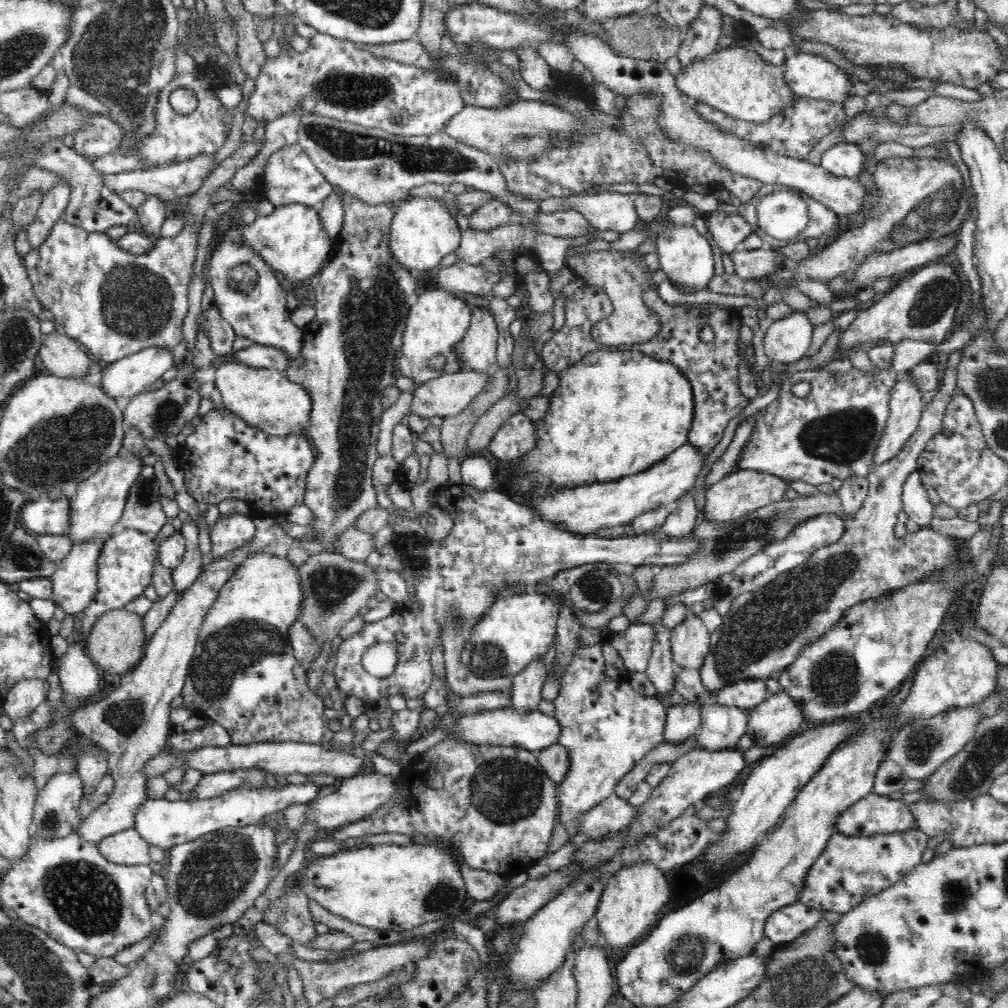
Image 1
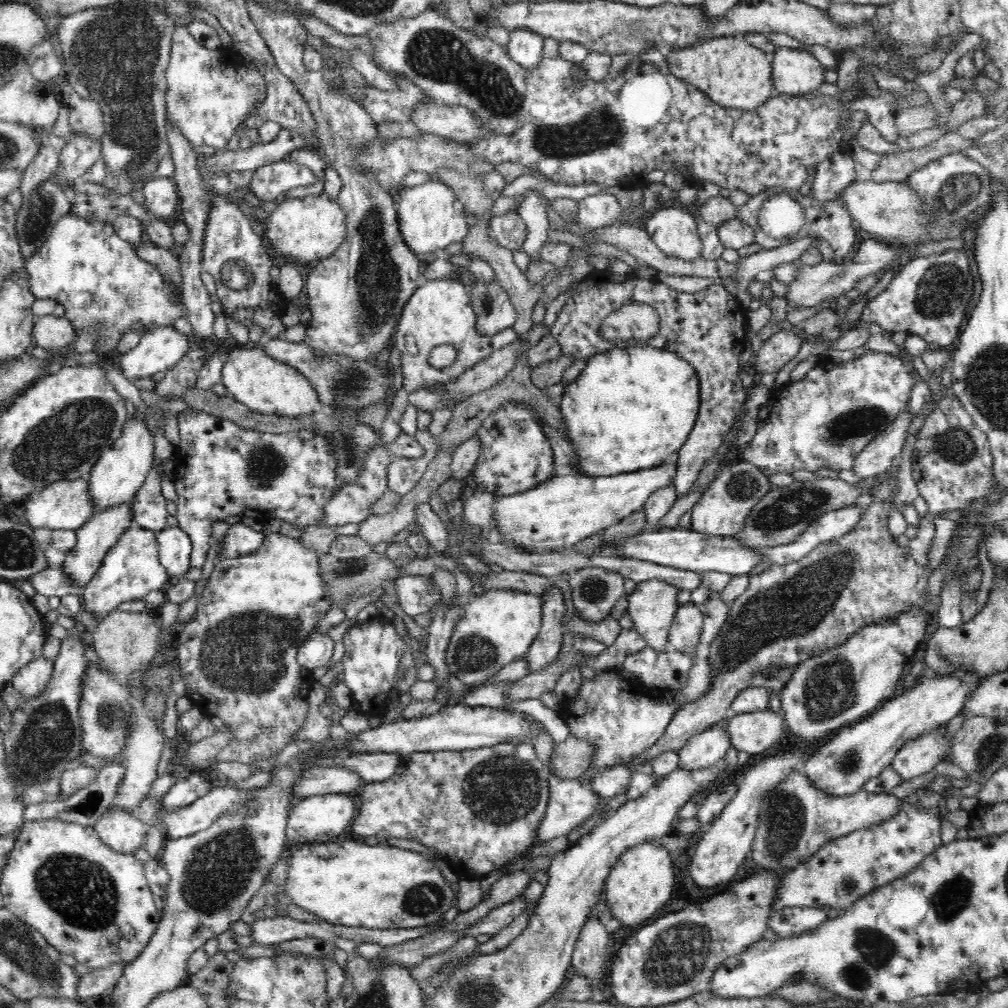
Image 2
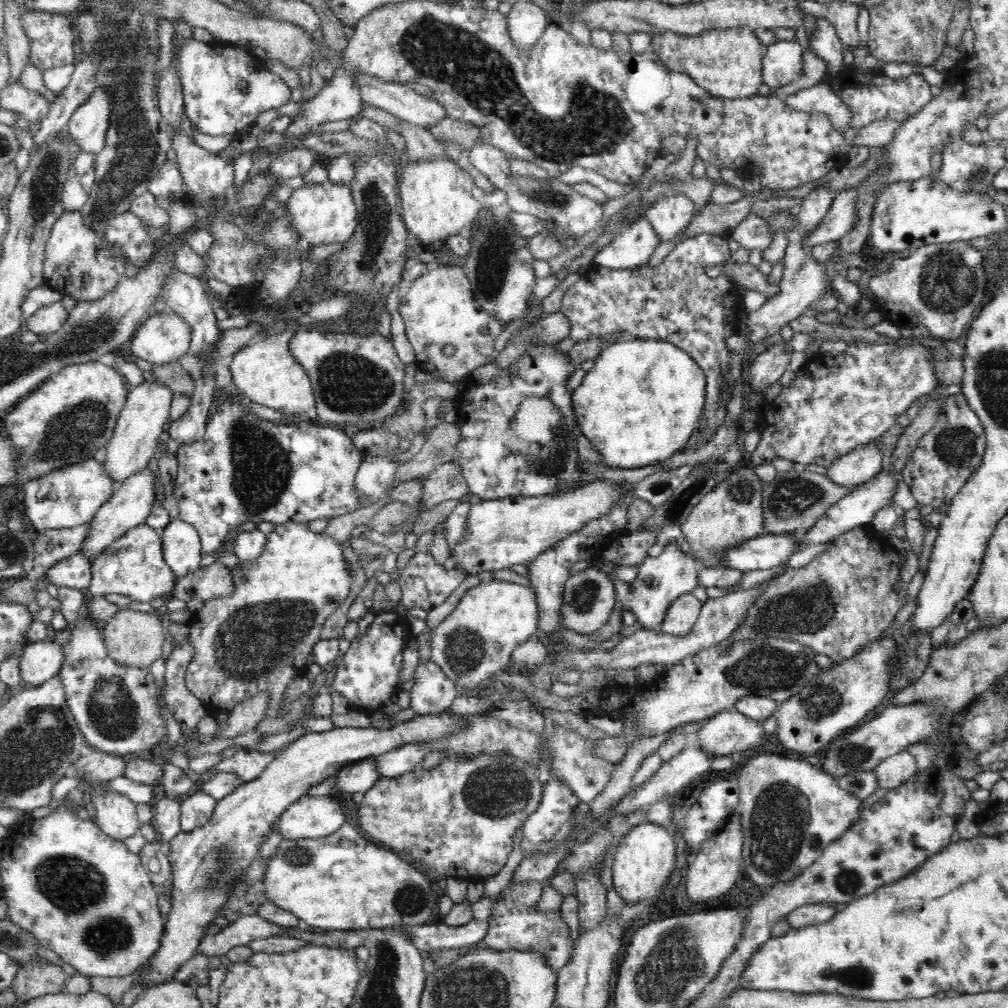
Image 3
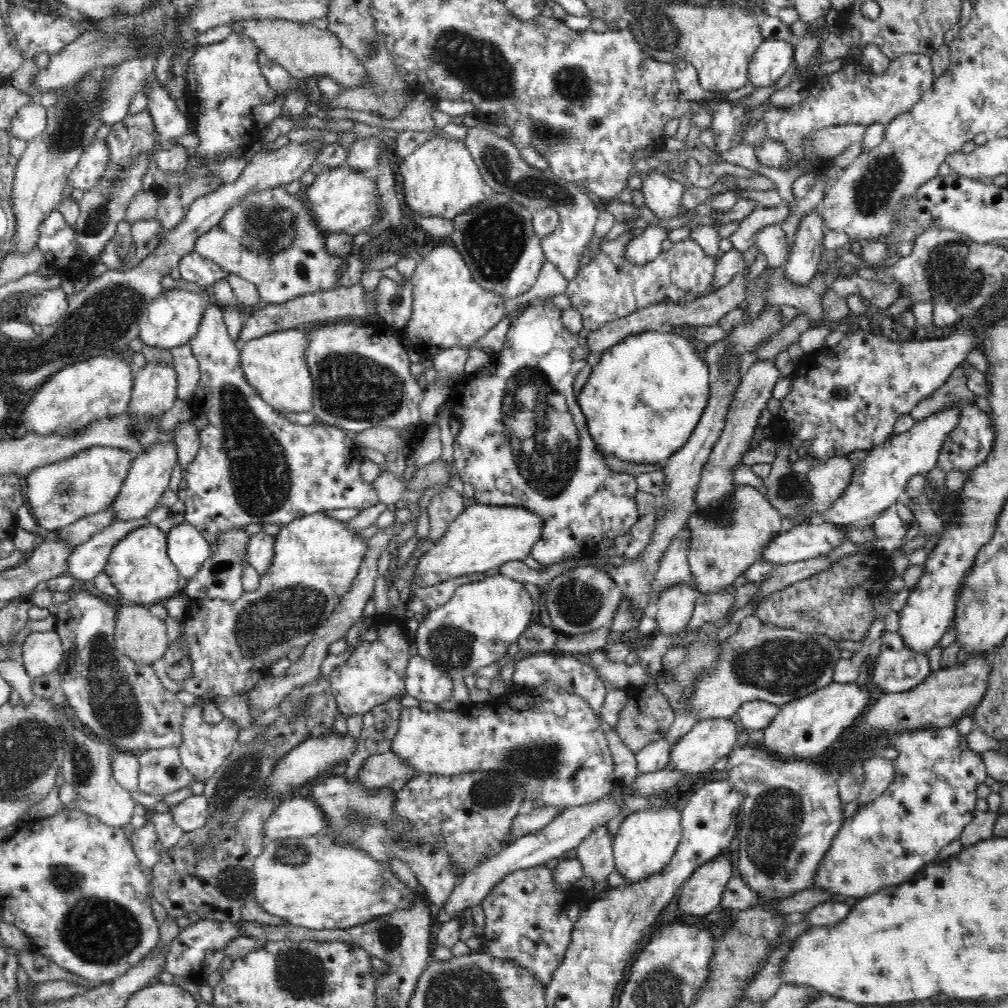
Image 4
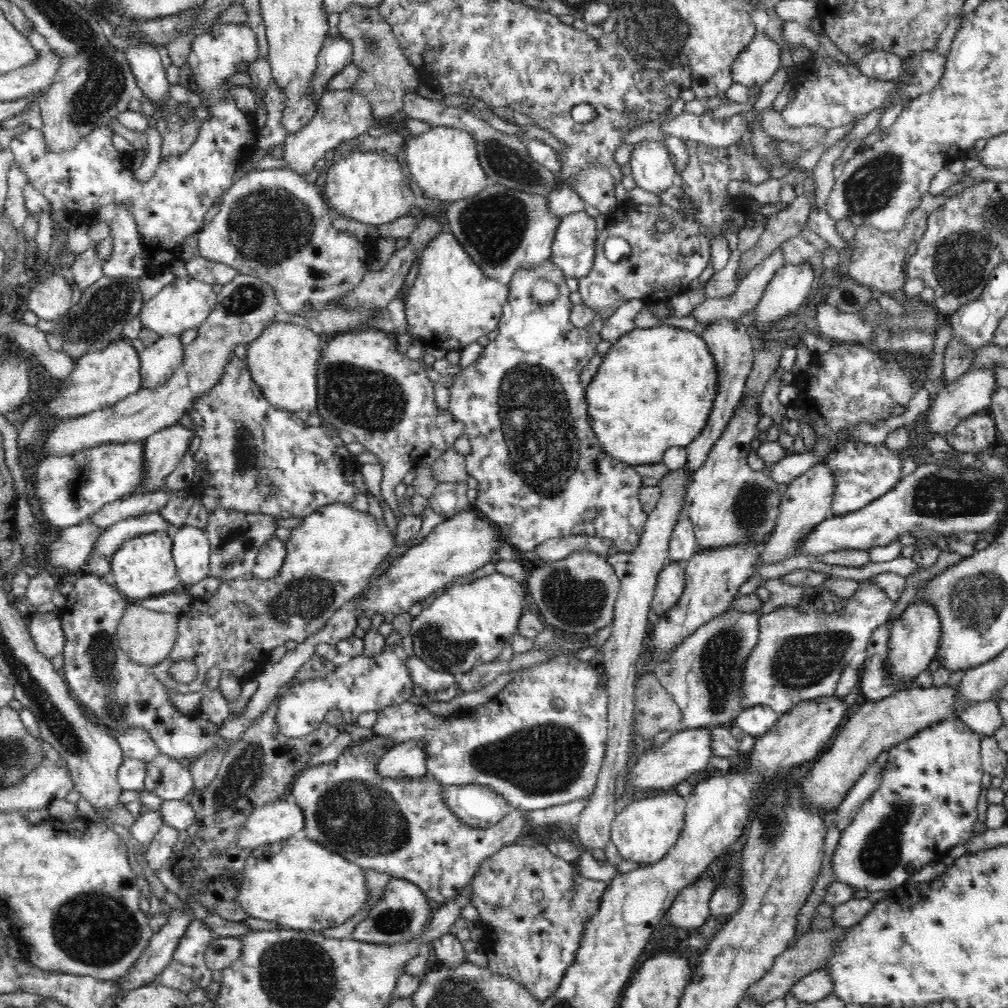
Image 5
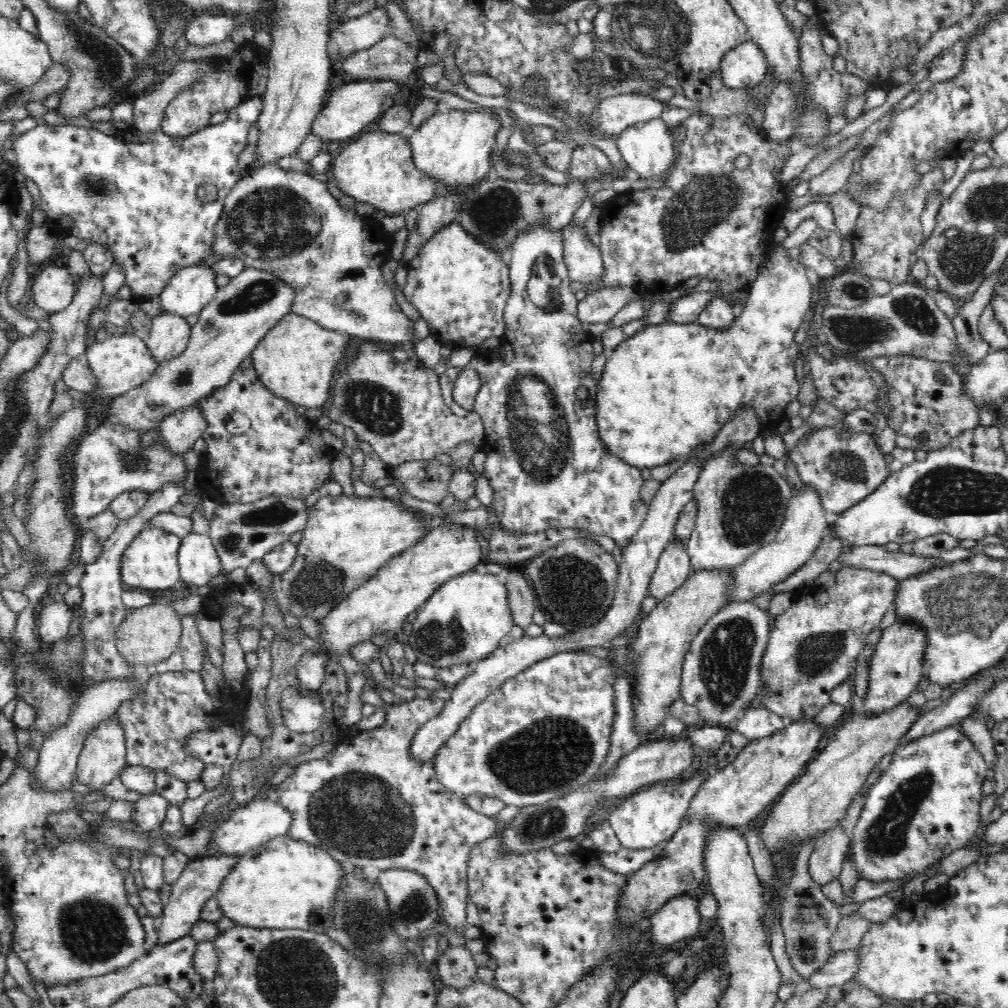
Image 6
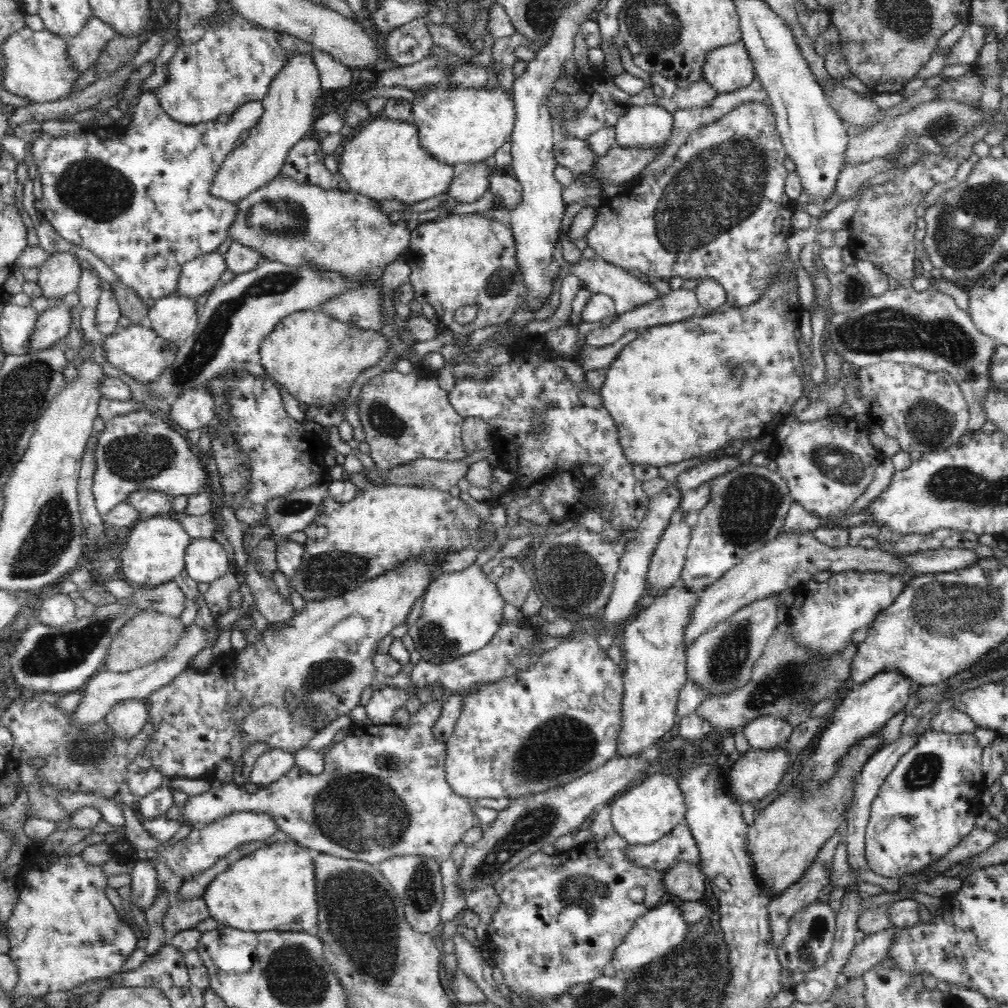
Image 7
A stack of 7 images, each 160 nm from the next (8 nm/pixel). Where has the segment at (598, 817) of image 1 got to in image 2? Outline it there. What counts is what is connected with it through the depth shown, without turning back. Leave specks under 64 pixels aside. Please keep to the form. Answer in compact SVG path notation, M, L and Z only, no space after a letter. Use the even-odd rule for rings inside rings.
M549 775L550 798L543 821L540 823L535 846L546 840L552 840L556 836L569 836L572 831L581 827L586 821L589 821L594 815L604 815L604 820L609 817L614 810L607 808L607 801L602 796L592 790L585 789L580 785L578 779L560 779L554 775ZM608 813L608 816L605 814Z

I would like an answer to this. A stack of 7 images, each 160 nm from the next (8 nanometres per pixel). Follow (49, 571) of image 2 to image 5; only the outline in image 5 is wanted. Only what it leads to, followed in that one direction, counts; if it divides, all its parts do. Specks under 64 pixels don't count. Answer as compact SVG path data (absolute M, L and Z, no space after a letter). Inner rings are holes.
M159 512L142 514L118 522L101 532L100 537L92 546L86 562L98 557L106 557L110 561L119 546L124 545L124 542L157 531L168 532L170 528L171 526L164 521Z

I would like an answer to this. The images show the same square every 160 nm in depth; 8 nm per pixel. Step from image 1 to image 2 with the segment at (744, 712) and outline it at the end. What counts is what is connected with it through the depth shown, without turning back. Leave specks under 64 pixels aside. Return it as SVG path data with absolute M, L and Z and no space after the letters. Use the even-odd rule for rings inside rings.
M727 717L709 725L701 734L691 737L677 753L680 768L708 768L723 762L731 747L727 729Z

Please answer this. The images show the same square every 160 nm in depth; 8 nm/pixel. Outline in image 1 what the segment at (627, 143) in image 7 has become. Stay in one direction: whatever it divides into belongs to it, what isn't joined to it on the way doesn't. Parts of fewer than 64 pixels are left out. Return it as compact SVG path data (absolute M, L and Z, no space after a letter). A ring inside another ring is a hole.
M694 226L666 227L659 232L656 240L661 269L676 288L689 287L695 292L704 290L714 278L714 254L710 242L700 235Z

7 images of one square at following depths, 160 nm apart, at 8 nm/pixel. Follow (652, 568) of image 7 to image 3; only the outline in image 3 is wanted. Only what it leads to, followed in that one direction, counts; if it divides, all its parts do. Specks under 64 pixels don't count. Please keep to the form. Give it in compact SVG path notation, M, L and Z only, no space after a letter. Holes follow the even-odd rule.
M684 594L672 602L660 626L660 631L666 634L683 637L688 634L699 619L703 602L692 594Z

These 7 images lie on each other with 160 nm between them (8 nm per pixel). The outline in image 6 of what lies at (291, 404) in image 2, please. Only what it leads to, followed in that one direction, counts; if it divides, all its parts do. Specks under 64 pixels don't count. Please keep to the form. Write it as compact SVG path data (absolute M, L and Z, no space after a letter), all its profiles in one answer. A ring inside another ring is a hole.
M294 313L281 318L252 351L252 366L257 380L276 398L304 408L320 409L328 400L330 380L338 358L344 358L350 335L317 325Z

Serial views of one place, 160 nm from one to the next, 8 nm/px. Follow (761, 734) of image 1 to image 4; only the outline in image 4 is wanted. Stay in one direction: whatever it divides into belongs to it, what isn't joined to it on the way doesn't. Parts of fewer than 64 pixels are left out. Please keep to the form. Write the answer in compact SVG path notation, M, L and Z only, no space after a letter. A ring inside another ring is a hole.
M731 717L699 720L686 735L678 740L678 744L671 747L669 764L684 774L706 772L712 769L720 758L731 754L732 749L737 744L739 733L740 730Z

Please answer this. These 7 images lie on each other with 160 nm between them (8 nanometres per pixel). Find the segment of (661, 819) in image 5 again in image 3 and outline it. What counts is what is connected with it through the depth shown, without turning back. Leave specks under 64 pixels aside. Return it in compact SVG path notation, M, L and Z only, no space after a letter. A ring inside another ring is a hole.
M645 821L619 840L613 857L612 882L624 906L652 905L666 889L676 864L676 844L666 829Z

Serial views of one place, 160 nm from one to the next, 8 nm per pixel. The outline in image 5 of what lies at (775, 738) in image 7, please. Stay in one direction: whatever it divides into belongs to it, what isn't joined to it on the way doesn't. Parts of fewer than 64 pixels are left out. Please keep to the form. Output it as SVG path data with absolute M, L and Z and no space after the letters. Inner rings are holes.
M758 704L743 709L733 724L755 738L768 733L779 720L779 713L772 707Z

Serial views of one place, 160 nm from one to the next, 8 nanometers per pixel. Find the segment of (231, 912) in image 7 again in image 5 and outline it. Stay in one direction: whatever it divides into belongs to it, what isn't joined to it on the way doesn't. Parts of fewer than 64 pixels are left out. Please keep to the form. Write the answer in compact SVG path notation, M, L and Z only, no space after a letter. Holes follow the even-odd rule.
M302 830L288 840L259 846L251 852L236 901L252 918L277 922L283 929L318 933L344 924L369 905L365 871L308 838Z

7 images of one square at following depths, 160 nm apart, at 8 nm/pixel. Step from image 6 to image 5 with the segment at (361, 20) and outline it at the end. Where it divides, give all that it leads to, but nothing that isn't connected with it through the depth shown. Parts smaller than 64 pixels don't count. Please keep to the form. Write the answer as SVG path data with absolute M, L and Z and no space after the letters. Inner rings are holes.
M338 36L325 40L317 59L316 70L310 80L310 89L317 94L316 98L323 93L329 80L351 63L352 56L352 44L344 38Z

